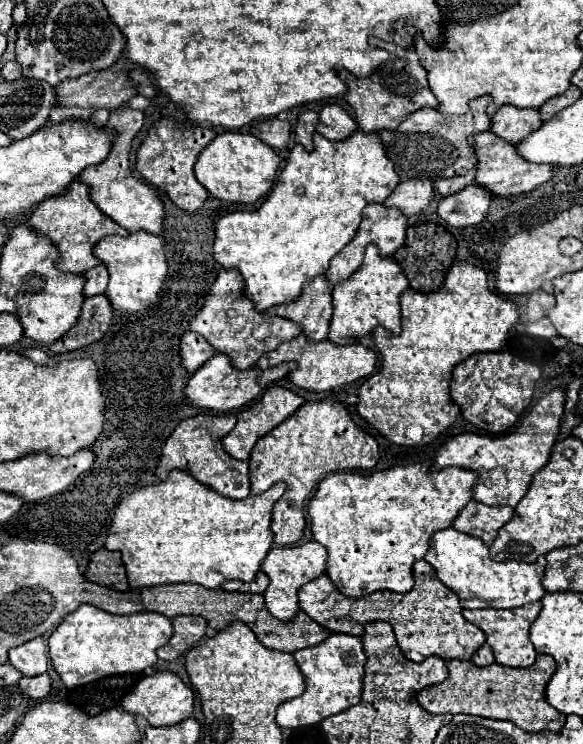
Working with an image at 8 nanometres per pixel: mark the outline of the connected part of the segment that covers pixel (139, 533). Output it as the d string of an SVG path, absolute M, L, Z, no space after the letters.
M173 470L169 478L155 486L145 486L121 500L121 504L115 510L113 524L109 528L109 536L105 542L105 548L97 550L91 556L89 568L85 578L113 588L113 590L129 590L131 588L145 588L145 586L159 586L159 584L175 584L175 582L195 582L203 588L219 588L225 580L243 580L251 582L255 574L259 572L267 552L273 546L273 532L271 532L271 510L273 504L283 496L285 484L277 482L267 492L259 496L247 496L243 500L229 500L227 496L221 496L209 486L197 482L191 472Z

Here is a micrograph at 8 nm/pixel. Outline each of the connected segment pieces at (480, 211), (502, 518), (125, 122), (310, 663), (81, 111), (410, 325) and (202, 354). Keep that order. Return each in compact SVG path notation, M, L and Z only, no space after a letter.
M471 184L465 190L443 198L437 206L437 214L449 226L469 228L487 220L489 206L491 206L489 192L485 192L485 188L477 188L477 184Z
M471 500L455 518L453 528L469 536L477 536L489 546L495 540L499 528L505 522L509 522L511 516L513 516L511 506L487 506L477 500Z
M115 108L115 110L111 110L111 116L109 116L105 126L115 128L115 132L117 132L113 148L101 164L85 168L79 174L79 178L85 184L91 186L91 200L97 204L97 208L103 214L107 214L111 220L115 220L119 226L127 228L129 232L149 230L153 234L163 234L163 230L165 230L165 226L163 226L163 220L165 220L163 200L159 198L159 194L155 194L155 190L151 186L147 186L139 178L131 176L133 172L127 168L131 140L141 130L143 118L145 118L143 110L133 110L133 108Z
M331 634L325 642L297 650L297 666L305 676L305 692L299 698L287 700L277 708L279 728L301 728L323 722L331 714L339 714L349 706L355 706L363 694L363 666L365 654L361 640L351 634Z
M57 104L49 114L49 122L57 124L67 118L85 118L87 120L93 112L95 112L95 108L61 108L61 104Z
M455 262L449 268L439 290L423 294L407 288L401 294L401 316L403 332L399 336L379 326L373 330L375 350L381 356L381 364L379 370L361 384L357 412L393 444L425 445L433 442L459 416L459 408L449 396L451 370L455 368L455 364L463 362L475 352L499 352L505 346L507 332L519 320L519 306L517 302L503 298L499 292L493 292L489 288L487 274L483 268L471 266L467 262Z
M187 332L185 336L181 336L181 356L183 356L183 366L189 372L195 372L201 364L213 358L215 352L213 346L203 336L197 336L197 332Z

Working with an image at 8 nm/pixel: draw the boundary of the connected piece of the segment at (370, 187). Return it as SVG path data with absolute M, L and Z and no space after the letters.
M355 130L349 138L333 142L319 132L313 134L315 150L307 152L297 144L279 174L271 194L255 212L239 210L223 216L215 228L215 260L223 268L237 268L245 280L245 294L257 304L257 310L267 310L275 304L285 304L301 294L305 282L325 274L329 260L355 236L361 224L361 212L369 202L385 202L399 184L393 162L385 158L379 132L365 134Z

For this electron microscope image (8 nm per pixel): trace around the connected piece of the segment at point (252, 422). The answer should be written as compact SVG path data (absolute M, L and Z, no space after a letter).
M281 386L267 388L257 402L253 402L249 408L245 408L243 412L237 414L237 426L223 438L223 448L237 460L249 460L249 454L251 454L255 442L261 436L265 436L267 432L271 432L275 426L279 426L285 418L289 418L303 402L305 400L299 394L295 394L287 388L281 388Z

